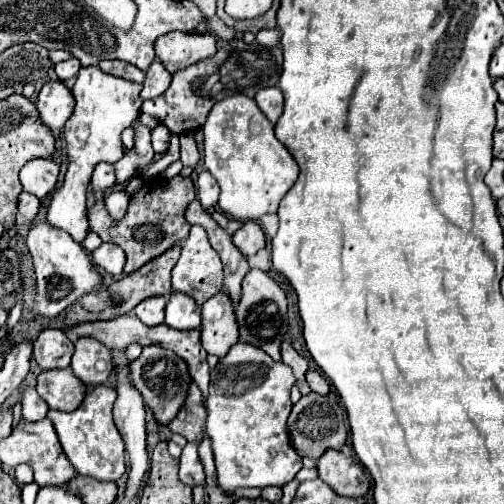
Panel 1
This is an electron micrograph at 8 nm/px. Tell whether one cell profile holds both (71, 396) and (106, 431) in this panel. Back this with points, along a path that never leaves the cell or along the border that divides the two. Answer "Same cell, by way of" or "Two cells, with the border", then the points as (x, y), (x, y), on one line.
Two cells, with the border (50, 410), (64, 412), (75, 411), (75, 409), (78, 409), (79, 405), (81, 405), (81, 403), (83, 402), (87, 389)

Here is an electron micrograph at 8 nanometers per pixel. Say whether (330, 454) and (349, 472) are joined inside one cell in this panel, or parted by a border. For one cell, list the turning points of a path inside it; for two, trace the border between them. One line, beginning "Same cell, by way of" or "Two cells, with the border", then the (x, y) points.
Same cell, by way of (342, 463), (348, 472)

